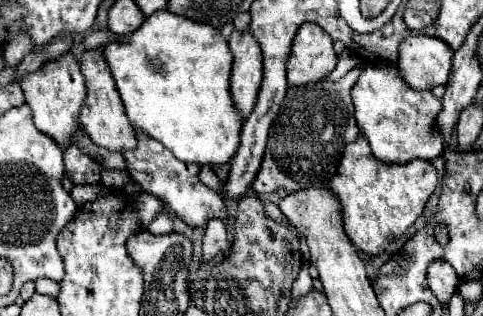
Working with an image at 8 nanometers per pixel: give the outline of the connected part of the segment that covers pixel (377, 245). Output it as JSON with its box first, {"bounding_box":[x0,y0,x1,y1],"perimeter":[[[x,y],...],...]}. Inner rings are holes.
{"bounding_box":[328,138,438,256],"perimeter":[[[364,138],[348,144],[334,180],[328,188],[342,206],[342,226],[350,242],[368,256],[382,254],[386,246],[402,236],[422,214],[438,182],[436,168],[428,160],[410,164],[384,164],[372,156]]]}

